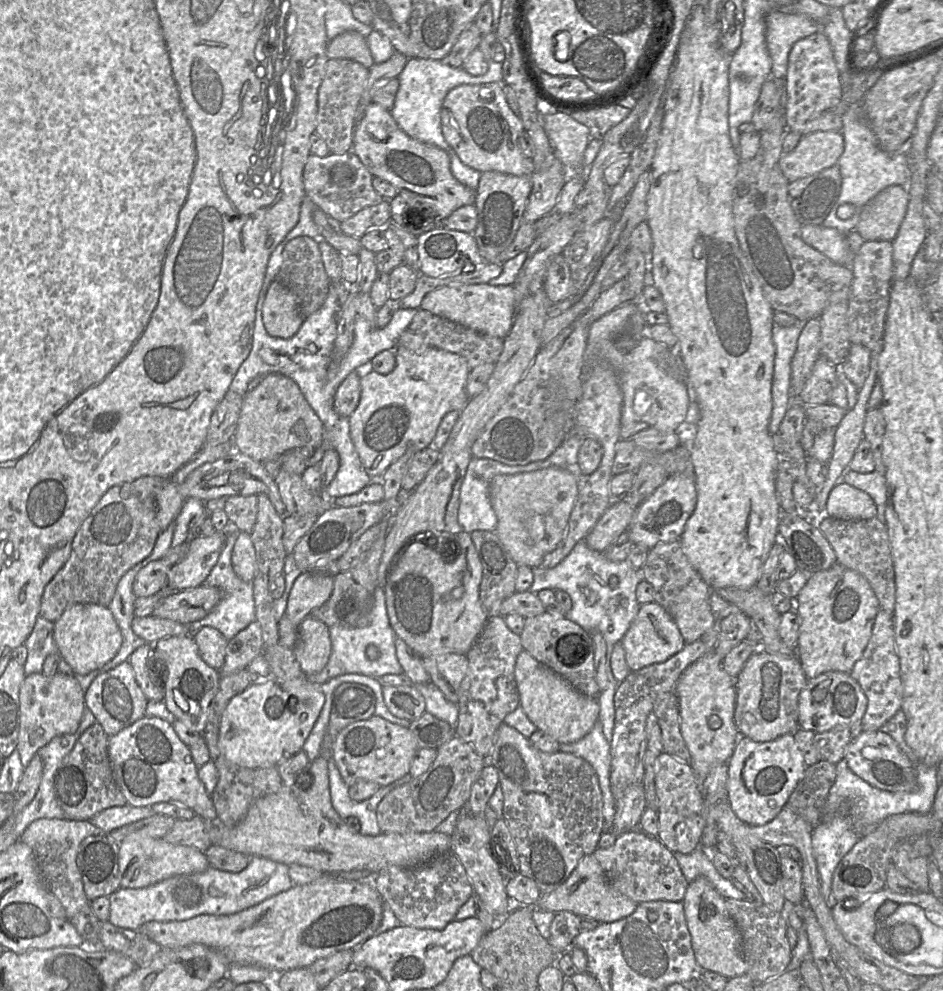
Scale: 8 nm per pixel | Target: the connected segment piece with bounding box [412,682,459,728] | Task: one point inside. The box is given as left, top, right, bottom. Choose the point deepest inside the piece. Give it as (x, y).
(436, 704)

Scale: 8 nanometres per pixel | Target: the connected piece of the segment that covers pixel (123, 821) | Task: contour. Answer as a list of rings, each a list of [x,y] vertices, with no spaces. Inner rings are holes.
[[[126,804],[125,806],[104,809],[93,816],[90,822],[101,832],[109,833],[112,830],[148,818],[154,814],[150,806],[134,807]]]

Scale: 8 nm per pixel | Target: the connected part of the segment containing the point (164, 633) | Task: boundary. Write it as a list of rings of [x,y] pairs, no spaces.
[[[153,615],[135,617],[132,621],[132,630],[147,643],[156,643],[169,636],[189,635],[187,625]]]

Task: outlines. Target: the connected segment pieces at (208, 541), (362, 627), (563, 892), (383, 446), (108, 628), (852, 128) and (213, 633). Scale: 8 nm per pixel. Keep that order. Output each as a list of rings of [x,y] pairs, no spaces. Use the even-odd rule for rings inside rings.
[[[215,532],[212,536],[191,541],[188,555],[169,570],[167,589],[179,592],[203,585],[218,561],[226,539],[223,532]]]
[[[377,585],[373,594],[372,609],[358,621],[357,627],[336,626],[330,627],[329,630],[332,645],[329,661],[321,672],[306,675],[309,682],[322,685],[335,677],[345,674],[359,674],[381,680],[385,675],[404,673],[396,655],[395,639],[397,636],[390,625],[387,615],[384,589],[379,585]],[[369,645],[374,645],[379,649],[379,659],[375,661],[368,659],[366,648]]]
[[[589,854],[578,863],[565,883],[541,896],[536,908],[554,913],[569,911],[599,923],[611,923],[631,915],[637,906],[638,903],[619,893],[609,884],[594,854]]]
[[[397,346],[394,349],[394,352],[396,357],[396,365],[389,374],[381,375],[380,373],[377,373],[369,367],[367,367],[366,370],[361,374],[361,396],[359,404],[349,417],[350,436],[352,442],[359,455],[362,466],[372,480],[380,480],[386,469],[393,462],[402,457],[407,451],[420,451],[428,447],[433,441],[438,426],[444,415],[453,410],[461,411],[470,399],[465,390],[465,385],[470,372],[470,368],[464,357],[446,350],[436,348],[430,348],[424,352],[415,352],[404,347]]]
[[[72,604],[54,622],[54,641],[59,653],[72,670],[86,675],[112,660],[123,642],[121,630],[108,606]]]
[[[862,101],[844,105],[841,118],[843,122],[844,151],[837,163],[842,178],[841,190],[836,203],[822,225],[848,234],[857,227],[860,210],[881,190],[891,185],[907,186],[909,184],[911,170],[903,150],[887,153],[879,147],[876,137],[865,118]],[[844,204],[853,204],[858,209],[851,218],[846,220],[842,220],[837,216],[839,207]]]
[[[210,626],[202,627],[193,635],[202,660],[213,669],[220,670],[225,661],[228,640]]]

